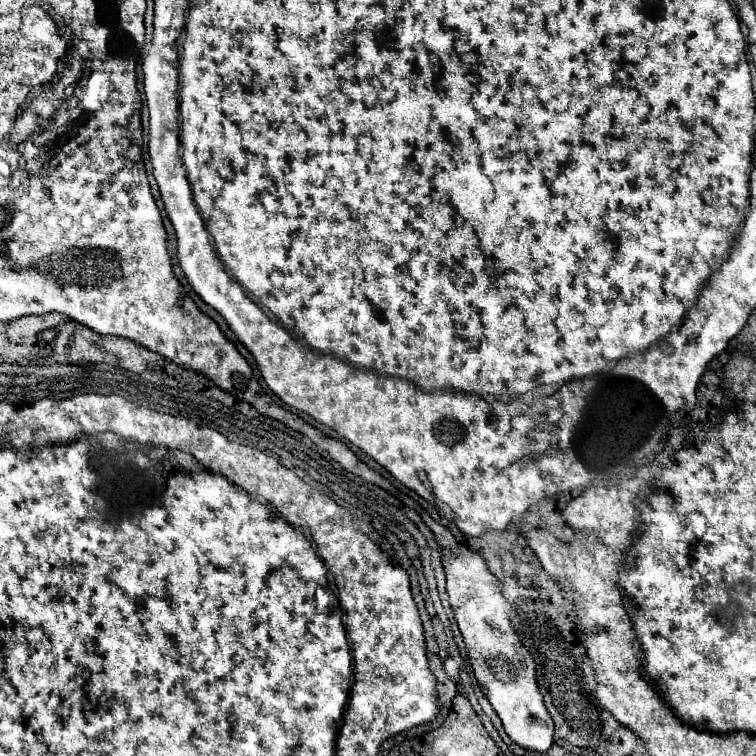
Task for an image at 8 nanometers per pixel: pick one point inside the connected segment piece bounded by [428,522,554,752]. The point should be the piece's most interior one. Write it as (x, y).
(506, 671)

